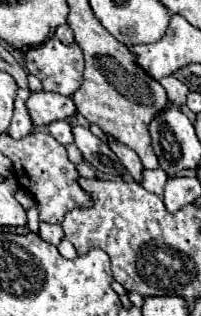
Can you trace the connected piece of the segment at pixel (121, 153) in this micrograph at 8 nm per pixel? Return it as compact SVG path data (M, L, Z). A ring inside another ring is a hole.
M109 140L107 144L119 156L119 160L125 164L129 176L133 176L139 182L141 180L141 172L143 172L143 166L141 166L139 156L131 148L127 148L123 142L119 142L119 140Z

